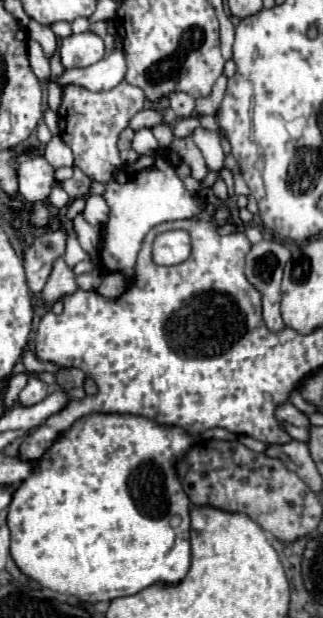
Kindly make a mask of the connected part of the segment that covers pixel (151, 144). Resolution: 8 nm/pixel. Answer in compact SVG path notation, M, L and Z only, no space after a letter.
M143 128L143 130L135 132L131 148L139 156L143 156L143 154L157 154L159 152L159 144L157 144L157 140L155 140L155 136L153 136L153 132L149 128Z

